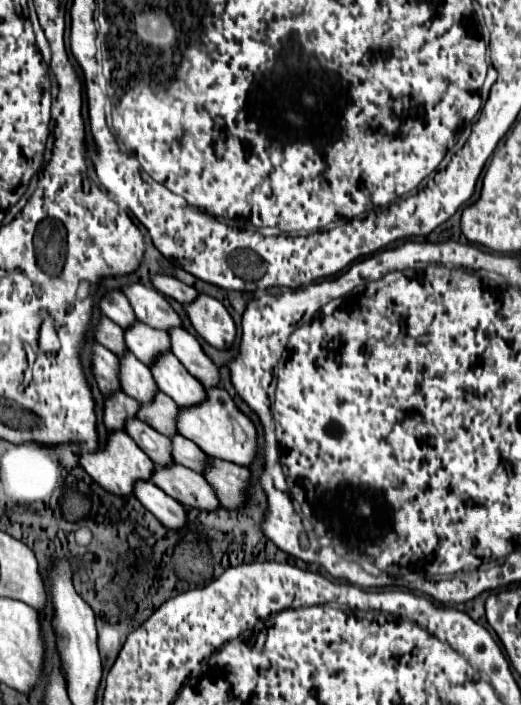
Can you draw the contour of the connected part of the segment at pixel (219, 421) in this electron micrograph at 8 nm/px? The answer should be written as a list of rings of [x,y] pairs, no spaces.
[[[206,389],[208,399],[196,407],[180,409],[178,415],[178,431],[180,435],[194,441],[206,455],[220,457],[222,461],[232,461],[242,467],[250,467],[256,459],[256,427],[234,403],[234,399],[228,395],[228,391],[222,389]]]

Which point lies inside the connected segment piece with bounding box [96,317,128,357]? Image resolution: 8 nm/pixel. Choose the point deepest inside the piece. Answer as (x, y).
(108, 334)

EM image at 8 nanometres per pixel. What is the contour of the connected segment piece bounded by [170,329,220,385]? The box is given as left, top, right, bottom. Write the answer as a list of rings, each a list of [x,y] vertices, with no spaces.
[[[172,329],[170,339],[172,339],[172,353],[202,385],[220,385],[218,367],[210,361],[210,357],[204,353],[194,335],[190,335],[186,329]]]

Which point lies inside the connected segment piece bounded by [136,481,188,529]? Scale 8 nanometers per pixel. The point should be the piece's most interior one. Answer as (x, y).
(168, 511)

